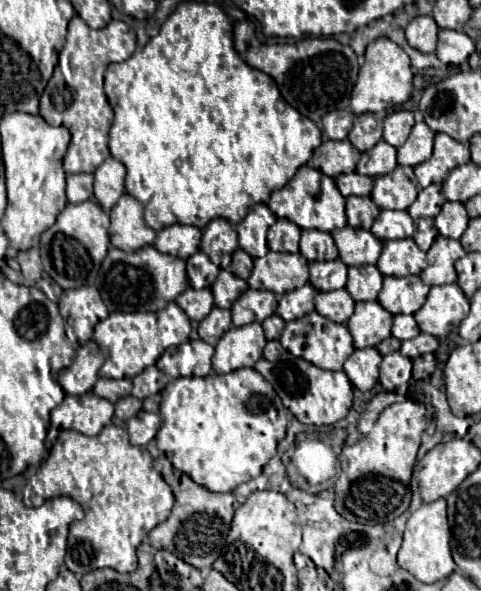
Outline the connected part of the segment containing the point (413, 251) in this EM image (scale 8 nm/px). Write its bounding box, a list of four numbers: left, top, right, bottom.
[377,239,427,275]

